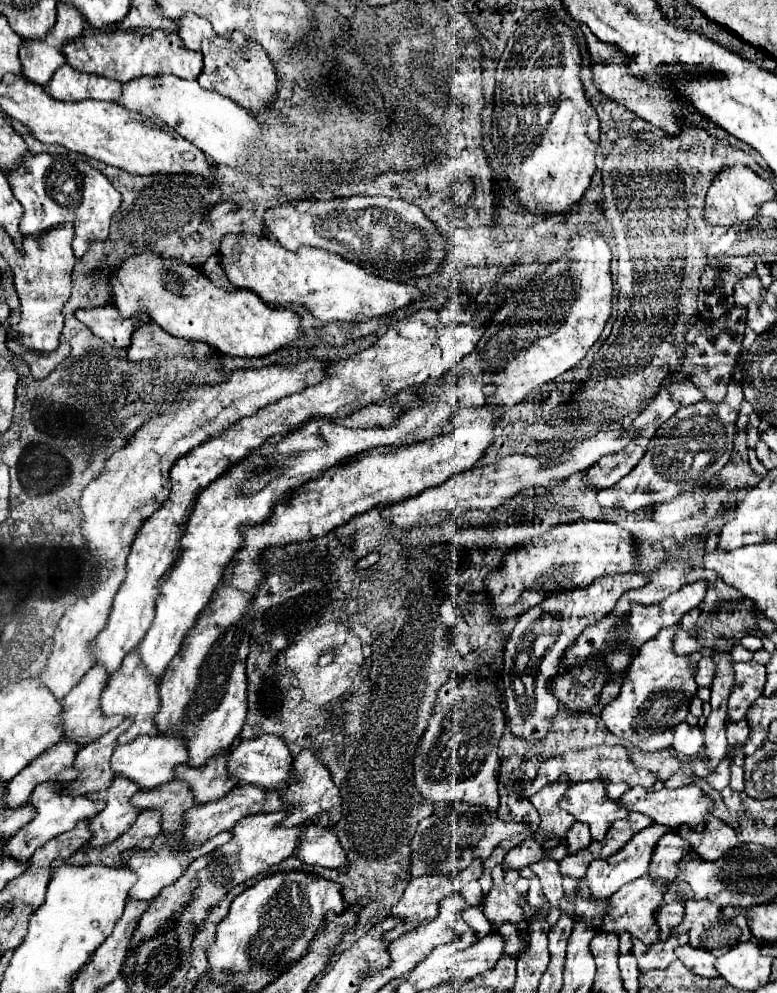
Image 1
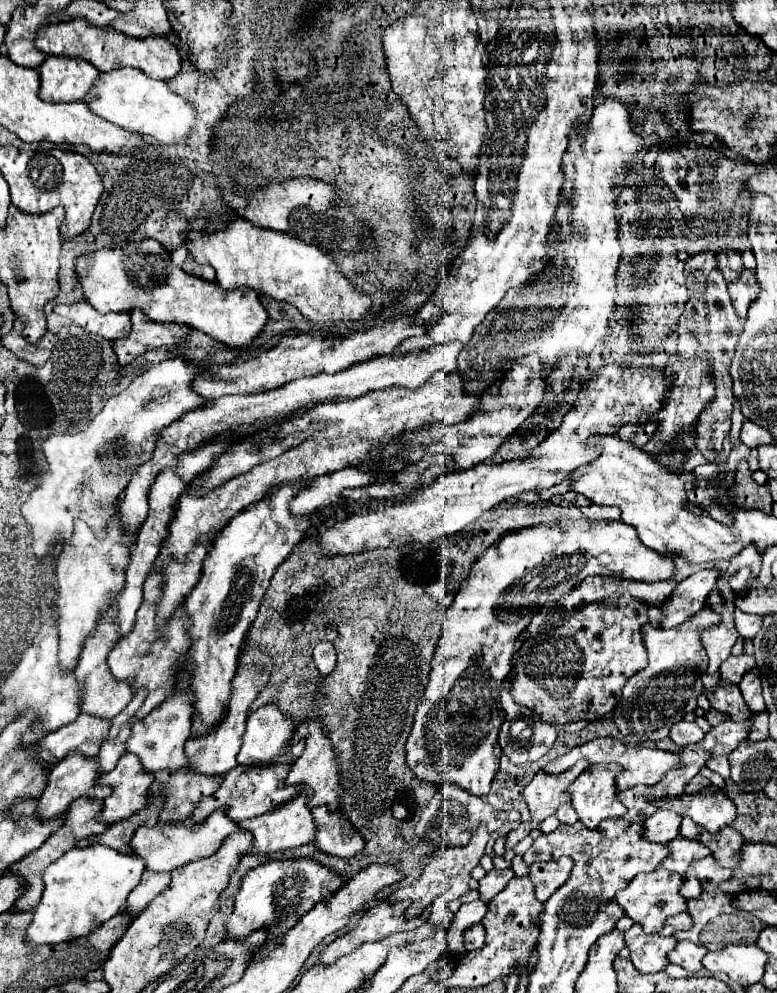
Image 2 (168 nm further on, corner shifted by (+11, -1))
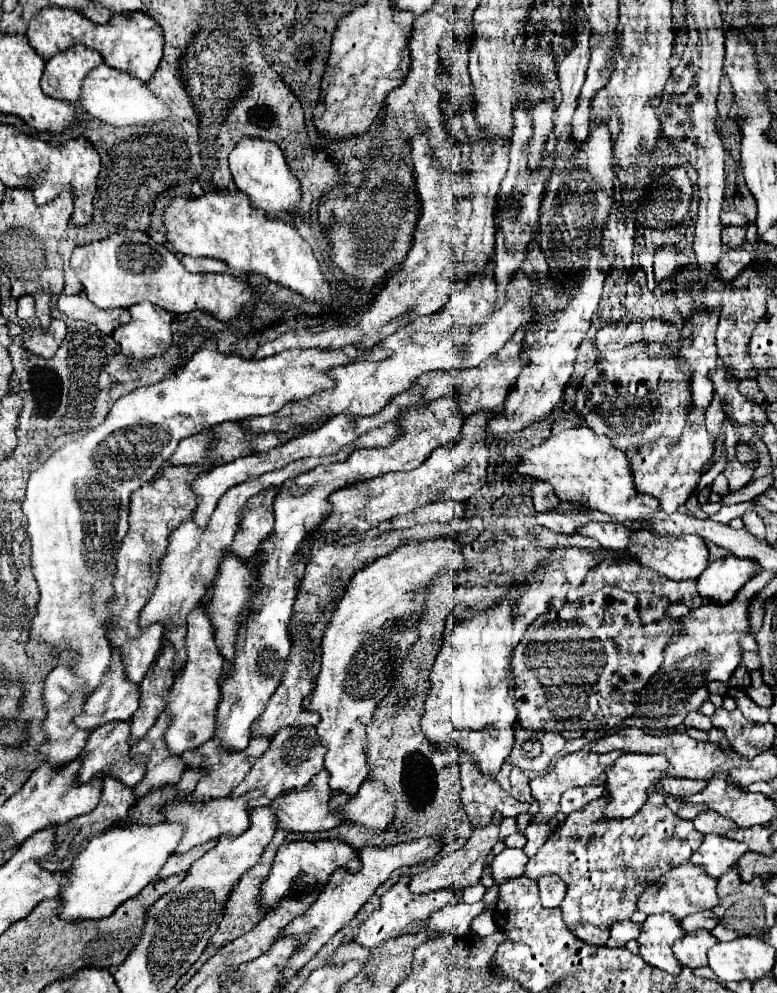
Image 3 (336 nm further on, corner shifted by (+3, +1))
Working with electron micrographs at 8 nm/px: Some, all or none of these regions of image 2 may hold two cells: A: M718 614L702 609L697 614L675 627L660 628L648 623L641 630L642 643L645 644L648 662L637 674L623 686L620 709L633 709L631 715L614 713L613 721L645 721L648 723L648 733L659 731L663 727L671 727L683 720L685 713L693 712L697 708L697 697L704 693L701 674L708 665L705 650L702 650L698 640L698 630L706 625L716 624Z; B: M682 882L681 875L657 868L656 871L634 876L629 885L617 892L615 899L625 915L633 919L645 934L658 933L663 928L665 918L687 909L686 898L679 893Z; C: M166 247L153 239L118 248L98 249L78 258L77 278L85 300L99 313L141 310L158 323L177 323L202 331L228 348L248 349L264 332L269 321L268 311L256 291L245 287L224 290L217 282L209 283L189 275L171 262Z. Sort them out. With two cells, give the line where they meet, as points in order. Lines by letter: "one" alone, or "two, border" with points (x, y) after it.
A: one
B: one
C: one

